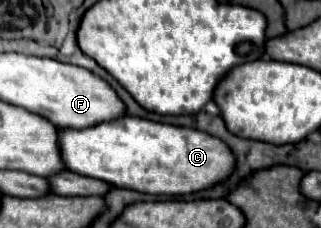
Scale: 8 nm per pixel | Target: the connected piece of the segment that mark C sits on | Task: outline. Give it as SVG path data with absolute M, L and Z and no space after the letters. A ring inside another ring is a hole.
M124 116L86 130L60 130L58 142L68 170L104 180L116 188L154 196L182 196L212 188L230 178L236 168L234 152L220 138L136 116Z

